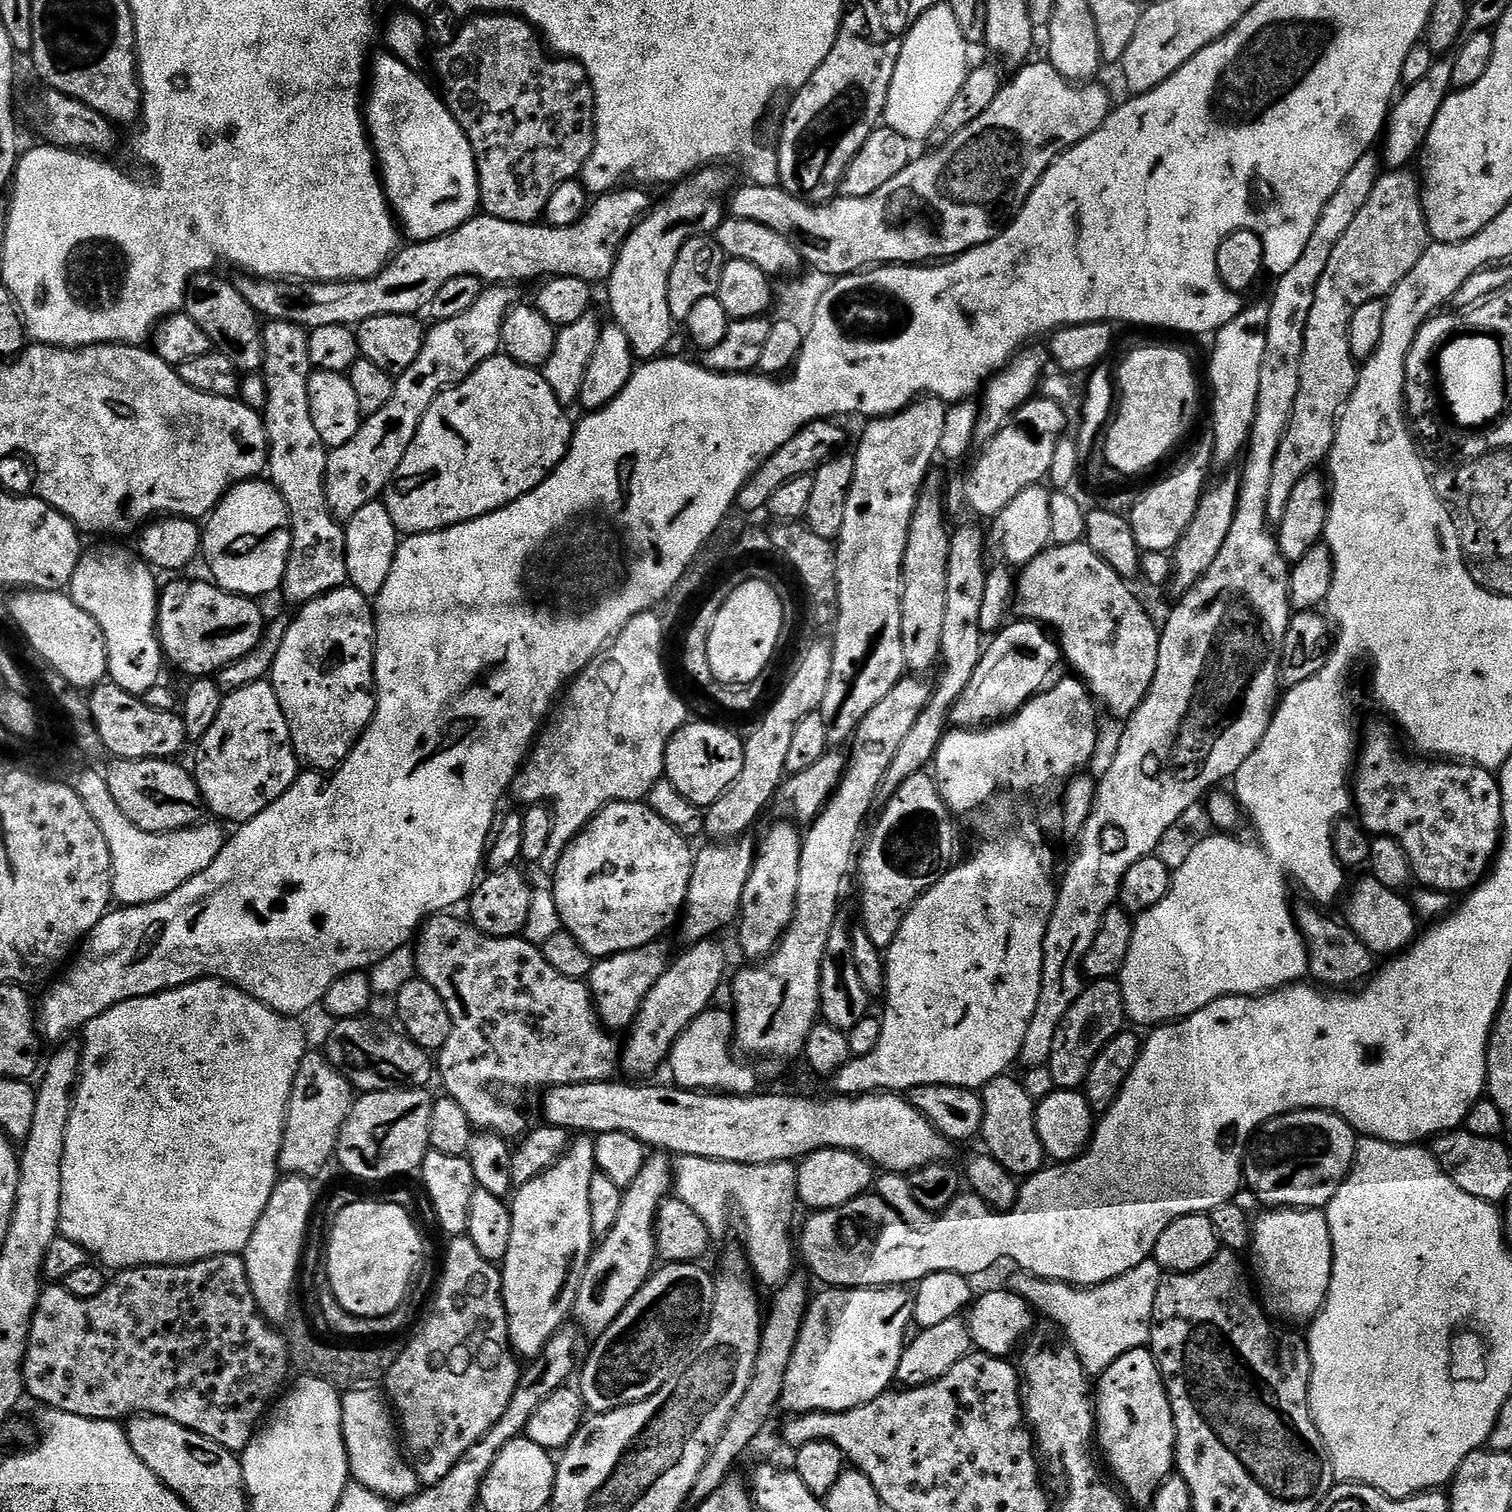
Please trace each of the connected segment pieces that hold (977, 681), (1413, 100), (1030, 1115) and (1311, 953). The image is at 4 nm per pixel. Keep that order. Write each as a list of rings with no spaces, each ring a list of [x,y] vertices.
[[[1016,618],[1013,624],[1005,623],[987,641],[982,658],[978,662],[978,667],[974,669],[969,685],[966,686],[966,690],[962,690],[958,702],[954,702],[950,717],[951,723],[958,728],[977,729],[991,726],[1008,719],[1009,716],[1014,716],[1027,700],[1031,700],[1033,696],[1045,691],[1046,685],[1053,679],[1052,671],[1058,666],[1061,667],[1061,664],[1060,641],[1043,624],[1036,624],[1032,620],[1023,618]]]
[[[1440,58],[1430,74],[1422,78],[1422,82],[1411,85],[1405,91],[1408,93],[1404,97],[1401,95],[1393,103],[1388,113],[1388,123],[1382,133],[1382,160],[1389,169],[1407,169],[1408,163],[1417,159],[1418,153],[1423,149],[1424,139],[1430,134],[1430,126],[1434,126],[1434,118],[1438,118],[1438,110],[1442,110],[1442,102],[1452,91],[1452,61]]]
[[[1012,1074],[994,1078],[982,1089],[984,1097],[984,1127],[982,1141],[987,1155],[993,1156],[1002,1166],[1006,1166],[1009,1174],[1017,1178],[1027,1178],[1045,1167],[1046,1157],[1042,1138],[1038,1138],[1036,1125],[1037,1101],[1026,1094],[1023,1083]]]
[[[1307,899],[1304,900],[1292,904],[1292,916],[1296,919],[1296,929],[1300,931],[1308,951],[1308,971],[1311,979],[1328,990],[1352,990],[1363,985],[1374,972],[1371,950],[1364,945],[1362,938],[1358,938],[1358,934],[1352,932],[1347,923],[1340,921],[1339,924],[1334,917],[1324,913],[1327,911],[1321,910]]]

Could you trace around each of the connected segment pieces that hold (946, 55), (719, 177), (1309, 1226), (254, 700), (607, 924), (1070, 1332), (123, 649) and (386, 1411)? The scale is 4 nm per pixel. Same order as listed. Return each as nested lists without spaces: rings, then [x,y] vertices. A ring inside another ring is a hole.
[[[942,2],[926,10],[904,37],[888,105],[884,108],[883,123],[898,130],[898,134],[908,140],[927,141],[938,126],[938,118],[946,114],[950,102],[954,102],[958,90],[962,90],[962,82],[966,82],[970,71],[968,52],[970,45],[966,38],[962,38],[952,7]]]
[[[705,166],[700,171],[679,181],[669,191],[673,192],[661,204],[659,201],[649,211],[648,215],[637,224],[626,238],[626,242],[620,247],[612,276],[606,282],[608,304],[612,307],[611,319],[626,334],[632,347],[633,357],[639,358],[641,361],[647,362],[657,359],[663,353],[660,351],[672,340],[674,321],[670,314],[668,283],[670,282],[670,270],[674,270],[674,262],[678,258],[682,246],[687,240],[695,236],[715,233],[716,227],[726,218],[725,197],[729,195],[730,187],[728,188],[728,172],[724,168],[727,167]]]
[[[1273,1208],[1261,1213],[1252,1220],[1250,1252],[1256,1255],[1254,1280],[1262,1297],[1262,1307],[1273,1321],[1288,1326],[1307,1325],[1324,1309],[1332,1281],[1328,1217],[1318,1208]]]
[[[267,679],[254,682],[250,686],[242,686],[242,690],[227,693],[222,702],[222,710],[218,710],[218,718],[214,718],[214,726],[206,730],[203,740],[199,741],[200,761],[194,767],[196,784],[204,795],[204,802],[209,813],[212,812],[221,821],[233,820],[239,826],[252,820],[266,806],[270,806],[288,787],[296,781],[298,761],[296,751],[292,749],[290,730],[286,726],[286,718],[282,706],[278,702],[278,694],[274,694],[271,683]]]
[[[627,800],[626,802],[608,804],[577,834],[574,842],[562,854],[562,858],[556,867],[554,873],[556,881],[550,884],[550,891],[558,902],[558,914],[560,915],[563,931],[574,934],[574,938],[578,938],[578,942],[582,942],[582,950],[586,950],[594,958],[613,956],[619,952],[638,950],[639,948],[645,948],[648,944],[657,943],[661,939],[660,935],[671,924],[673,927],[677,923],[684,907],[684,899],[690,886],[690,874],[692,873],[692,861],[694,859],[694,848],[692,847],[693,845],[685,836],[678,834],[678,830],[674,830],[674,826],[662,822],[662,818],[658,818],[658,814],[654,814],[654,810],[650,810],[647,803],[638,800]]]
[[[1146,1259],[1134,1270],[1093,1288],[1040,1280],[1027,1274],[1017,1277],[1014,1290],[1037,1313],[1049,1316],[1064,1331],[1067,1347],[1076,1351],[1089,1377],[1098,1378],[1115,1360],[1122,1358],[1122,1354],[1143,1348],[1152,1339],[1154,1294],[1158,1294],[1162,1279],[1162,1270],[1155,1259]]]
[[[106,542],[103,548],[98,548],[90,553],[88,551],[81,557],[78,567],[75,568],[74,576],[71,578],[71,582],[68,587],[68,594],[71,596],[75,604],[82,610],[94,617],[99,624],[99,628],[104,632],[104,641],[107,642],[107,658],[108,658],[108,676],[111,683],[114,683],[127,693],[132,693],[135,696],[143,697],[146,690],[150,690],[151,686],[158,684],[161,681],[162,666],[164,667],[164,655],[163,648],[160,645],[159,633],[156,631],[157,622],[157,610],[159,608],[159,593],[160,584],[156,582],[154,575],[155,571],[152,566],[148,564],[143,557],[140,557],[133,549],[132,551],[116,546],[114,544],[108,544],[114,542]]]
[[[360,1388],[356,1392],[343,1393],[340,1402],[350,1476],[355,1483],[374,1490],[374,1494],[384,1496],[390,1502],[409,1500],[420,1491],[422,1485],[402,1451],[393,1409],[389,1401],[376,1392],[379,1391]]]

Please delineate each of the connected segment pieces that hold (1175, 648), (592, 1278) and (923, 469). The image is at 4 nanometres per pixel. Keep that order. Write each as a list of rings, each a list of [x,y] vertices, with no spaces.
[[[1375,151],[1362,154],[1362,158],[1358,158],[1357,164],[1350,169],[1350,174],[1346,174],[1346,178],[1342,181],[1342,186],[1338,186],[1334,198],[1330,198],[1330,202],[1326,202],[1326,210],[1322,210],[1322,218],[1318,218],[1318,226],[1314,226],[1314,234],[1310,234],[1310,242],[1306,242],[1306,250],[1303,252],[1302,256],[1298,258],[1298,263],[1296,263],[1292,269],[1286,270],[1286,274],[1282,274],[1275,281],[1276,289],[1273,290],[1272,297],[1270,297],[1270,326],[1268,327],[1268,337],[1266,338],[1266,358],[1262,362],[1262,382],[1258,386],[1258,410],[1254,418],[1252,432],[1248,435],[1246,455],[1243,457],[1243,460],[1245,459],[1244,472],[1242,471],[1242,475],[1240,476],[1240,497],[1236,503],[1234,522],[1230,522],[1230,534],[1226,534],[1226,542],[1222,542],[1222,550],[1218,550],[1218,558],[1214,558],[1214,566],[1210,566],[1210,570],[1206,570],[1204,577],[1202,577],[1189,592],[1183,593],[1183,595],[1177,599],[1180,601],[1177,602],[1176,600],[1175,603],[1172,604],[1170,620],[1160,634],[1158,670],[1154,674],[1154,682],[1150,682],[1150,690],[1146,694],[1142,706],[1138,706],[1138,710],[1134,710],[1134,714],[1127,717],[1125,724],[1128,725],[1125,726],[1124,733],[1121,734],[1120,741],[1116,744],[1116,753],[1113,754],[1112,761],[1109,762],[1108,769],[1104,772],[1104,777],[1098,780],[1096,784],[1096,796],[1092,799],[1092,809],[1086,818],[1086,822],[1079,830],[1078,839],[1080,839],[1080,841],[1076,844],[1076,853],[1073,854],[1072,861],[1069,862],[1068,869],[1064,872],[1064,881],[1062,879],[1059,881],[1058,891],[1056,893],[1056,905],[1050,914],[1048,925],[1046,926],[1042,986],[1038,994],[1038,1006],[1034,1006],[1034,1018],[1030,1018],[1030,1026],[1026,1026],[1026,1038],[1022,1042],[1022,1050],[1020,1051],[1019,1063],[1021,1065],[1024,1064],[1023,1067],[1025,1069],[1047,1065],[1048,1059],[1050,1058],[1050,1050],[1054,1050],[1054,1034],[1058,1034],[1058,1026],[1062,1022],[1062,1018],[1066,1018],[1066,1010],[1070,1010],[1070,1006],[1074,1006],[1074,1002],[1084,993],[1086,987],[1086,980],[1082,975],[1084,959],[1088,951],[1094,946],[1094,938],[1098,934],[1100,923],[1106,914],[1106,910],[1110,910],[1114,907],[1120,899],[1120,883],[1122,882],[1122,878],[1126,878],[1126,870],[1130,870],[1130,866],[1134,866],[1134,862],[1138,862],[1138,858],[1153,855],[1153,853],[1159,849],[1156,847],[1163,842],[1164,835],[1166,835],[1200,799],[1201,803],[1213,789],[1223,785],[1220,784],[1223,780],[1231,781],[1233,777],[1235,777],[1237,770],[1242,766],[1242,762],[1246,762],[1246,758],[1250,758],[1250,754],[1254,754],[1254,750],[1258,750],[1258,746],[1262,742],[1262,738],[1266,734],[1266,730],[1272,721],[1272,714],[1276,711],[1278,689],[1280,688],[1280,655],[1284,649],[1286,630],[1288,629],[1288,623],[1292,621],[1294,609],[1290,602],[1290,564],[1289,561],[1285,560],[1282,553],[1280,553],[1280,543],[1277,542],[1273,529],[1268,522],[1266,502],[1268,501],[1268,491],[1270,490],[1270,474],[1274,466],[1276,447],[1278,446],[1278,442],[1282,442],[1282,434],[1286,430],[1286,426],[1290,422],[1290,414],[1294,410],[1294,398],[1298,398],[1298,382],[1300,381],[1302,350],[1304,349],[1304,331],[1306,330],[1306,322],[1310,314],[1310,306],[1314,306],[1314,290],[1318,286],[1318,278],[1322,278],[1322,273],[1326,270],[1326,262],[1330,262],[1330,254],[1334,254],[1334,246],[1338,246],[1338,242],[1342,238],[1342,234],[1346,234],[1350,222],[1354,222],[1354,218],[1358,218],[1362,206],[1366,206],[1366,202],[1370,202],[1370,194],[1374,194],[1374,186],[1378,182],[1378,178],[1381,174],[1382,160]]]
[[[664,1154],[649,1155],[638,1173],[638,1178],[623,1189],[622,1206],[618,1218],[608,1233],[593,1247],[592,1256],[578,1286],[574,1305],[574,1320],[581,1333],[589,1332],[592,1338],[605,1332],[622,1314],[622,1310],[638,1294],[638,1290],[648,1280],[657,1263],[656,1254],[656,1215],[660,1203],[669,1199],[674,1188],[673,1161]]]
[[[935,398],[914,400],[907,408],[903,408],[900,412],[893,412],[891,416],[877,416],[869,419],[865,423],[868,425],[865,426],[864,433],[860,436],[860,445],[854,449],[856,457],[854,482],[850,486],[850,498],[846,498],[846,519],[842,522],[842,530],[838,537],[838,543],[835,545],[837,556],[836,604],[838,609],[840,608],[840,613],[834,616],[834,624],[836,620],[836,640],[833,639],[831,641],[832,665],[830,666],[830,683],[826,685],[826,698],[822,698],[818,709],[822,714],[822,719],[826,721],[826,738],[829,745],[847,745],[852,737],[856,735],[856,727],[860,725],[862,718],[866,718],[866,714],[870,714],[870,710],[874,710],[874,706],[878,702],[882,702],[882,698],[886,698],[886,694],[890,694],[890,690],[894,690],[896,683],[904,679],[906,675],[904,659],[902,658],[902,598],[900,597],[902,566],[904,565],[904,555],[906,554],[906,542],[910,534],[910,522],[914,518],[916,503],[920,497],[921,490],[924,488],[924,479],[928,477],[929,472],[933,471],[934,464],[932,464],[932,459],[937,459],[940,451],[942,429],[946,423],[948,410],[949,405],[942,400]]]

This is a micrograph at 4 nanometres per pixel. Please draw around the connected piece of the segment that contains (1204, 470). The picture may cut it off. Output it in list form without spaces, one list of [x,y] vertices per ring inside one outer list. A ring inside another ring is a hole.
[[[1211,435],[1204,437],[1192,448],[1192,457],[1188,465],[1181,472],[1160,480],[1147,493],[1141,495],[1140,501],[1134,506],[1130,514],[1134,538],[1138,546],[1144,552],[1171,553],[1176,543],[1186,534],[1190,522],[1194,522],[1194,514],[1200,505],[1200,499],[1204,497],[1208,480],[1208,467],[1213,467],[1214,457],[1212,454]]]

